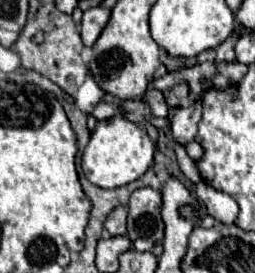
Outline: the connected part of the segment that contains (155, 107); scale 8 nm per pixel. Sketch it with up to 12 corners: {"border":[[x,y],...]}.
{"border":[[161,91],[147,93],[151,113],[167,117],[167,103]]}

